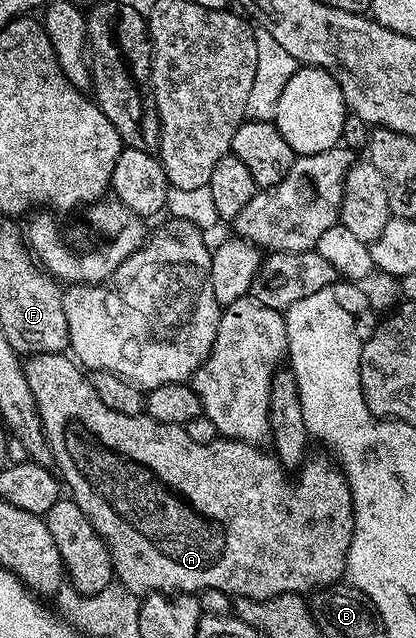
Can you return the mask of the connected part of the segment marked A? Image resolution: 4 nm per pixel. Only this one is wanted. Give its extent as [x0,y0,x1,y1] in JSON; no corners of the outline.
[24,352,354,601]

